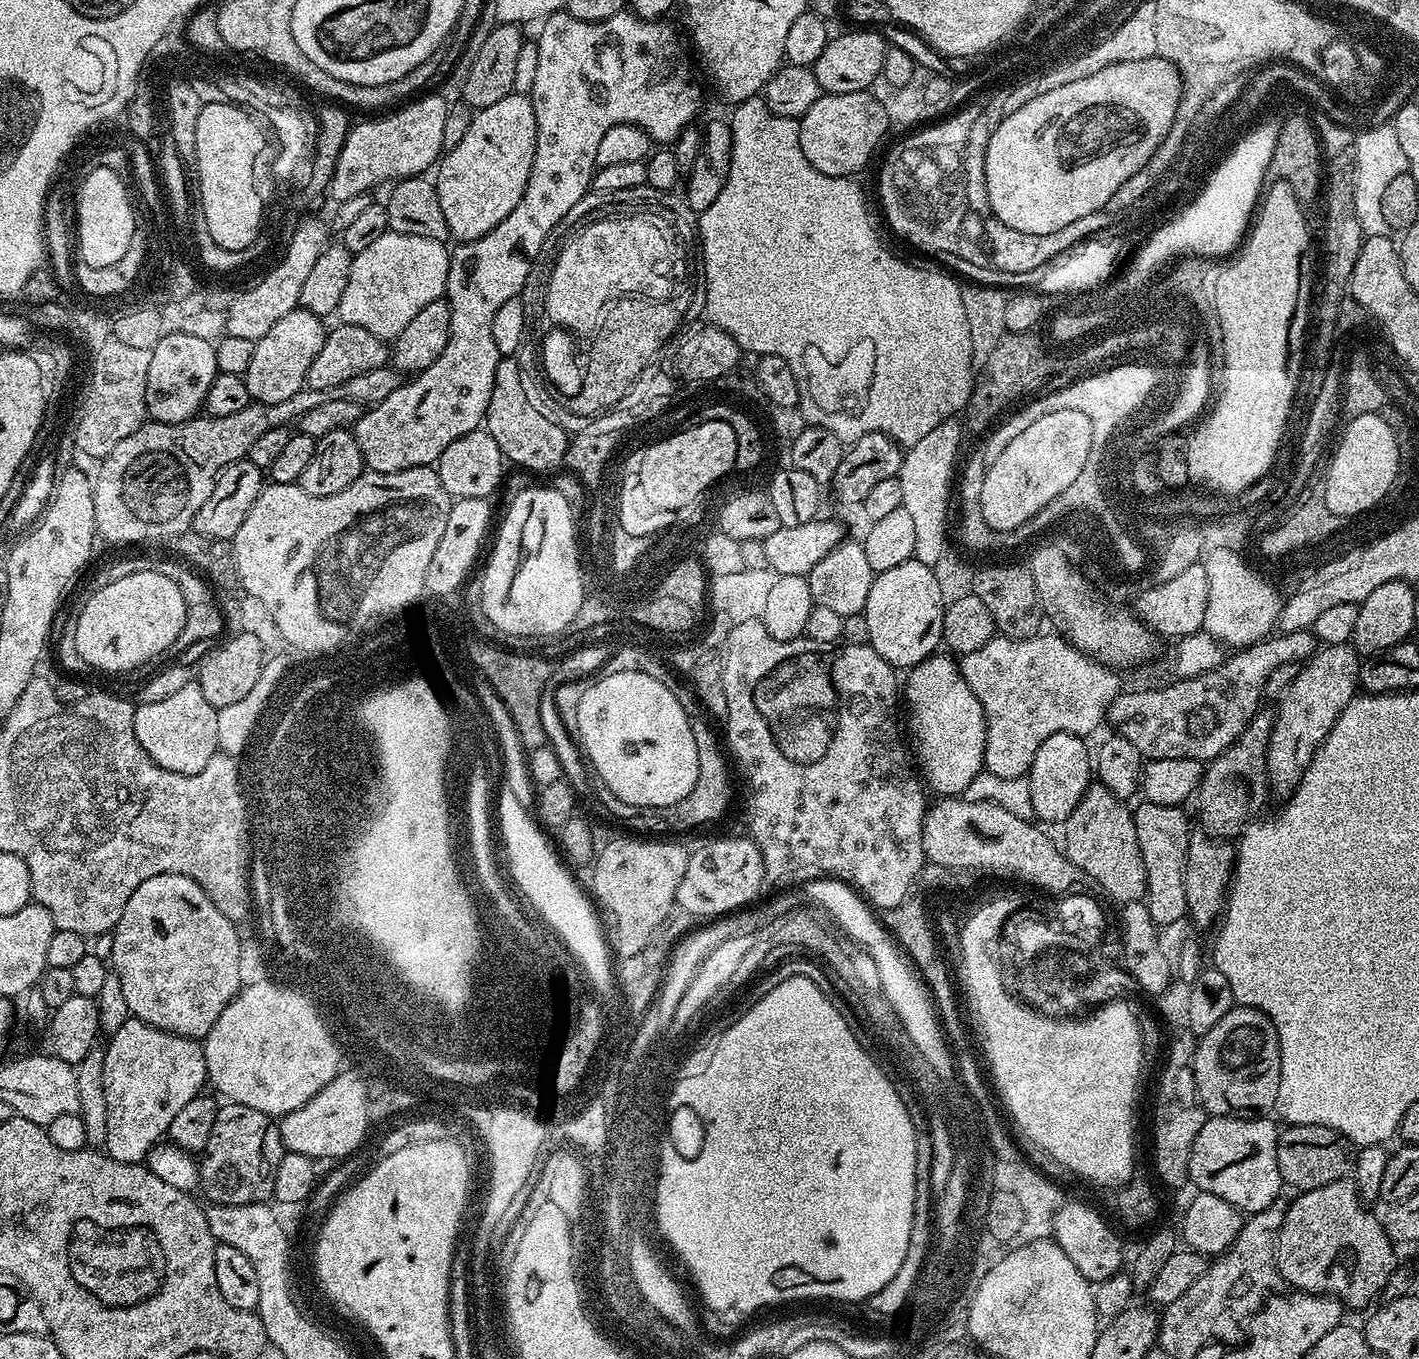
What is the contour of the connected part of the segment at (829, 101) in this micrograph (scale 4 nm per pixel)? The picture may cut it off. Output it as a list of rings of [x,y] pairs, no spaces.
[[[871,91],[829,92],[820,96],[810,110],[798,120],[800,125],[800,145],[802,154],[814,170],[831,176],[851,177],[852,172],[860,172],[868,164],[868,159],[876,152],[880,139],[888,132],[888,112],[872,97]]]

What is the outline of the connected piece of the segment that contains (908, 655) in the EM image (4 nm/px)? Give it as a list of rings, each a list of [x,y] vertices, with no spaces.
[[[915,558],[902,562],[902,566],[875,573],[863,611],[869,630],[868,644],[893,669],[910,670],[941,647],[945,607],[932,568]]]

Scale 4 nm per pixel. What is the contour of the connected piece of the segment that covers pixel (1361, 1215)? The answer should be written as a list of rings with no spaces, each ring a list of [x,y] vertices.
[[[1345,1178],[1338,1182],[1330,1182],[1330,1186],[1318,1186],[1309,1192],[1300,1192],[1297,1195],[1297,1200],[1291,1201],[1286,1212],[1286,1218],[1280,1227],[1280,1233],[1276,1236],[1276,1269],[1280,1272],[1280,1279],[1285,1285],[1291,1286],[1297,1292],[1310,1292],[1313,1296],[1331,1296],[1340,1301],[1341,1305],[1352,1308],[1364,1308],[1372,1299],[1379,1297],[1383,1287],[1387,1284],[1387,1279],[1393,1274],[1398,1267],[1396,1261],[1397,1249],[1394,1247],[1394,1242],[1388,1236],[1388,1231],[1384,1229],[1381,1217],[1375,1216],[1371,1212],[1369,1205],[1360,1199],[1360,1191],[1356,1188],[1355,1179]]]

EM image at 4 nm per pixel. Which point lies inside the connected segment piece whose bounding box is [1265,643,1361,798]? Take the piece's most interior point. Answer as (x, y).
(1329, 679)

